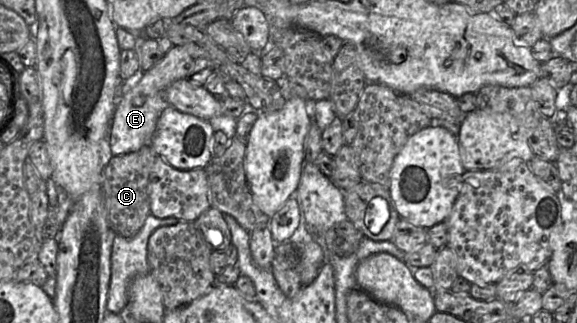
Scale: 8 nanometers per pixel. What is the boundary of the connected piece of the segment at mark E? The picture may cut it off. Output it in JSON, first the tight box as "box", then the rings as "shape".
{"box":[110,45,194,156],"shape":[[[173,45],[155,66],[144,71],[144,76],[134,87],[123,94],[115,109],[110,127],[110,149],[113,156],[135,152],[150,145],[158,118],[169,106],[165,99],[165,90],[174,81],[187,78],[194,62],[183,46]]]}

